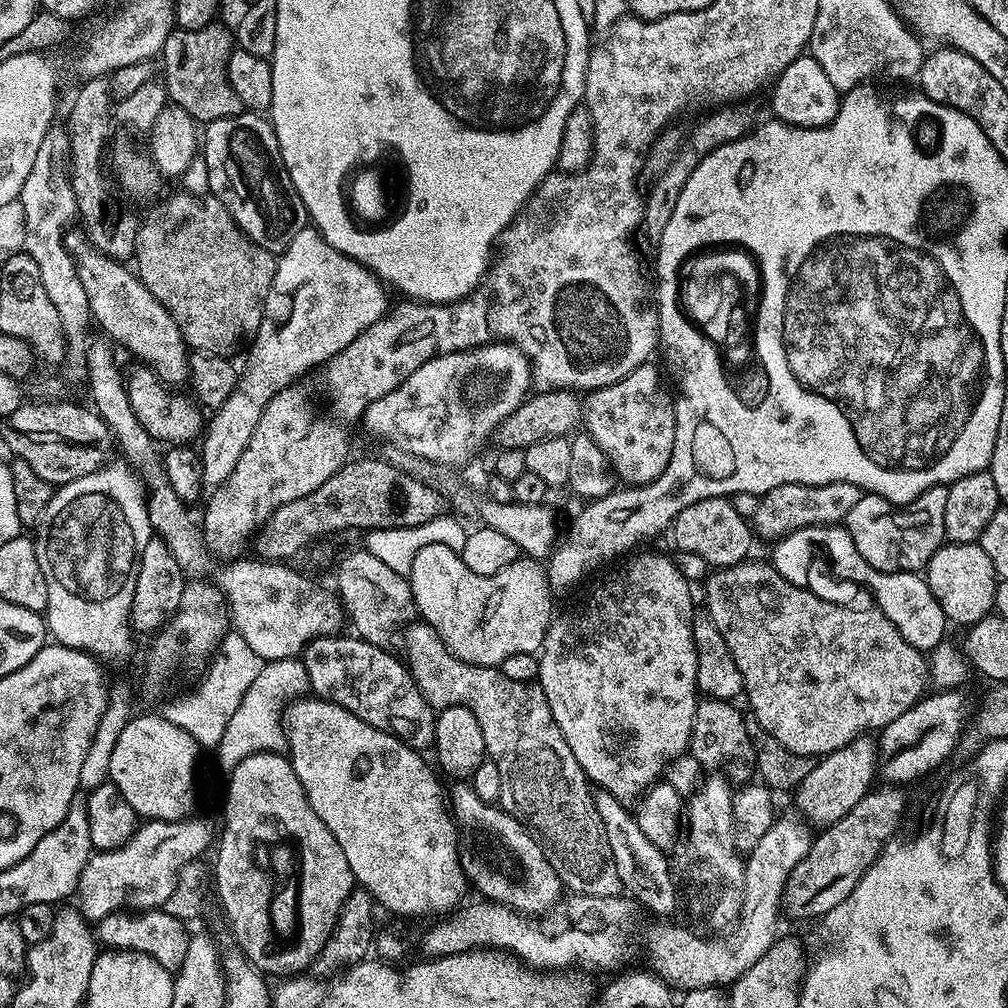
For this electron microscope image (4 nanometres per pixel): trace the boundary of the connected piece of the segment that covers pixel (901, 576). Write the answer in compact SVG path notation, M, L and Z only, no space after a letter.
M821 526L819 528L799 528L797 532L789 532L781 536L771 545L770 563L786 582L807 585L808 571L812 568L812 559L816 552L821 552L832 563L832 572L840 580L849 580L852 584L861 584L872 591L875 607L883 612L884 617L910 642L915 648L931 650L937 648L945 639L944 624L946 617L942 606L934 598L928 588L927 579L915 572L883 572L874 570L862 554L858 554L858 546L854 546L854 538L850 538L848 529L843 526Z

